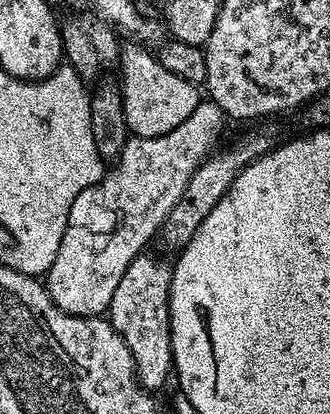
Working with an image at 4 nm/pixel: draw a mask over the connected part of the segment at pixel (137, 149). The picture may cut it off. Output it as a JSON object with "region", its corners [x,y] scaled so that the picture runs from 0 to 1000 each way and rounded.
{"region":[[[615,239],[594,266],[509,324],[473,333],[388,329],[367,374],[315,415],[303,437],[282,452],[258,452],[258,461],[245,461],[245,471],[221,481],[221,500],[209,500],[209,529],[185,597],[173,597],[173,626],[161,626],[136,662],[142,710],[176,746],[224,766],[297,766],[333,749],[342,703],[355,703],[355,684],[367,684],[379,645],[391,645],[391,635],[403,635],[403,626],[455,594],[445,592],[455,582],[473,580],[512,510],[536,500],[536,481],[548,481],[585,413],[597,413],[597,403],[648,362],[639,357],[648,355],[676,300],[676,271],[633,239]]]}

